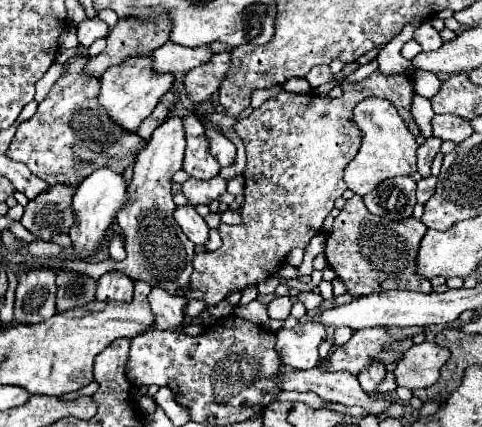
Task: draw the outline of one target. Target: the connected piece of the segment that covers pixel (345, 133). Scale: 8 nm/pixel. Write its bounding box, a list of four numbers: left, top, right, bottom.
[178,72,418,306]

